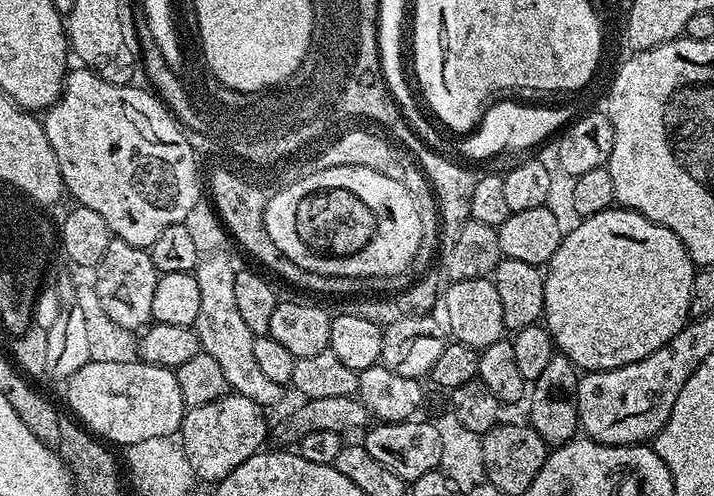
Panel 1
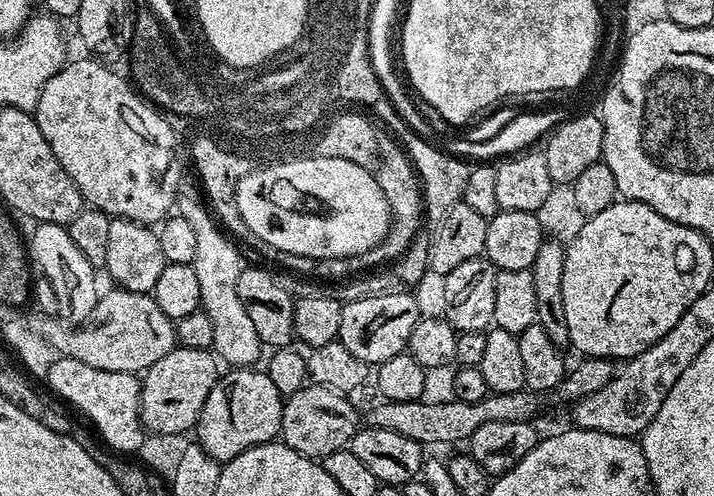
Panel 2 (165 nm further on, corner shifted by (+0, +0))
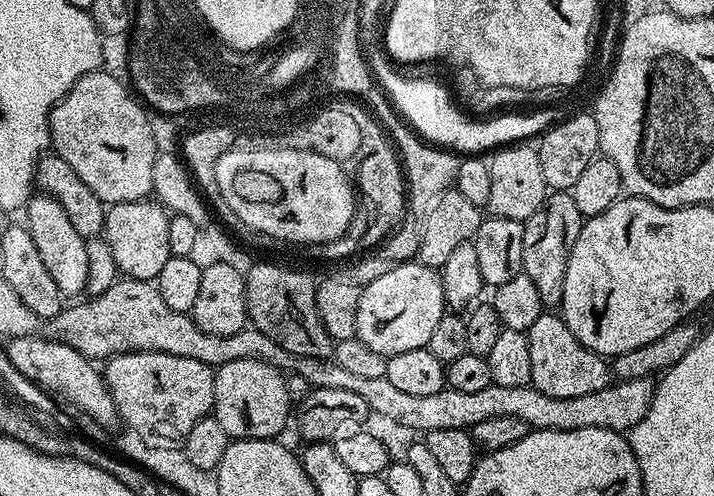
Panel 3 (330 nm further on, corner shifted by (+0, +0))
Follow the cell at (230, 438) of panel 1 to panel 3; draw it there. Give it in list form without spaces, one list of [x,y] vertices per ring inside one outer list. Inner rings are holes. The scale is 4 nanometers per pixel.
[[[239,360],[238,362],[226,362],[225,364],[219,365],[214,372],[216,381],[214,382],[214,402],[212,403],[212,412],[215,415],[218,426],[222,426],[222,430],[226,430],[226,434],[232,440],[270,440],[279,437],[280,431],[284,428],[284,423],[289,423],[290,412],[288,416],[288,407],[290,407],[290,401],[288,399],[288,382],[285,373],[279,368],[270,366],[266,362],[261,360]]]

